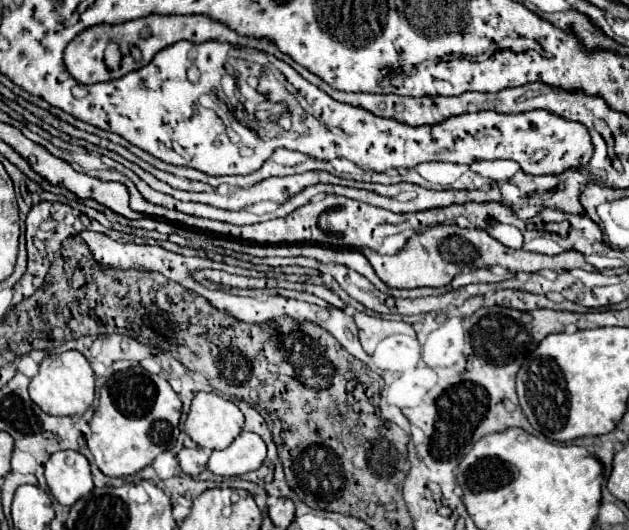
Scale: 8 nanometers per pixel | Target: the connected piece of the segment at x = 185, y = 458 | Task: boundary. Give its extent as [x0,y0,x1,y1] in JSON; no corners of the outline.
[178,448,208,476]

